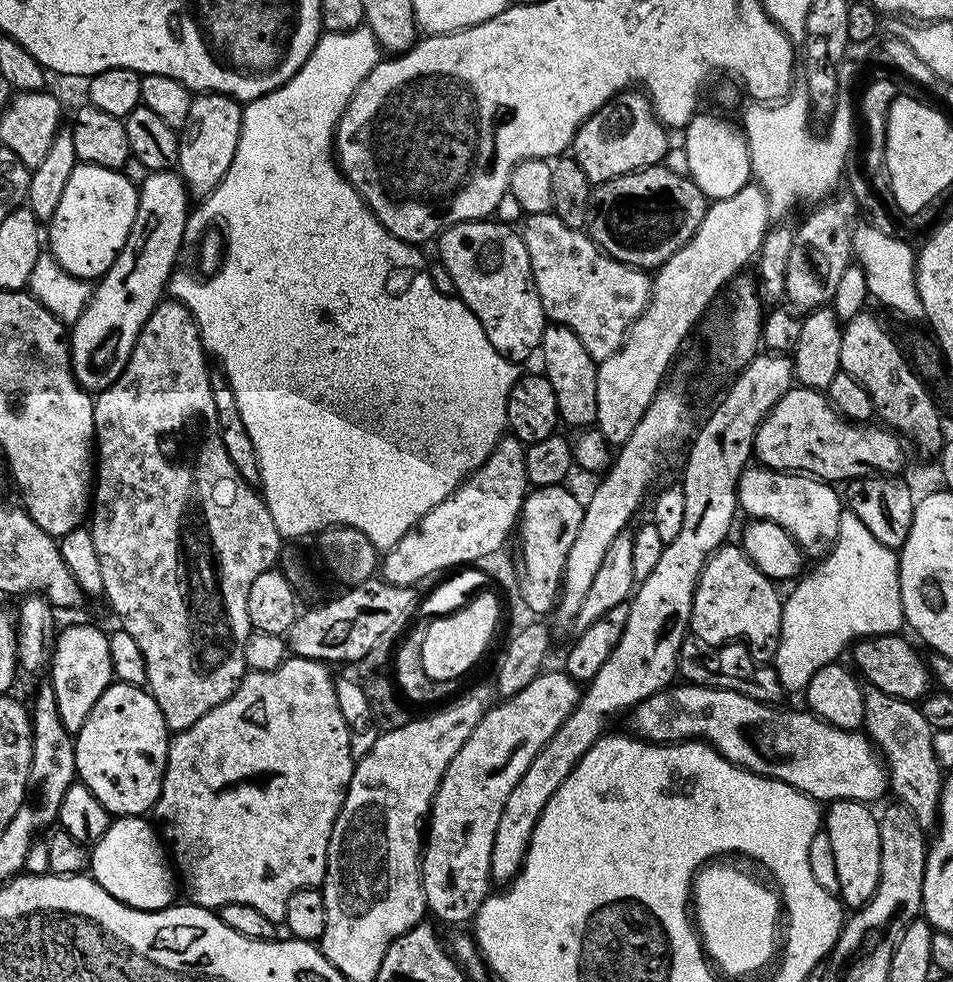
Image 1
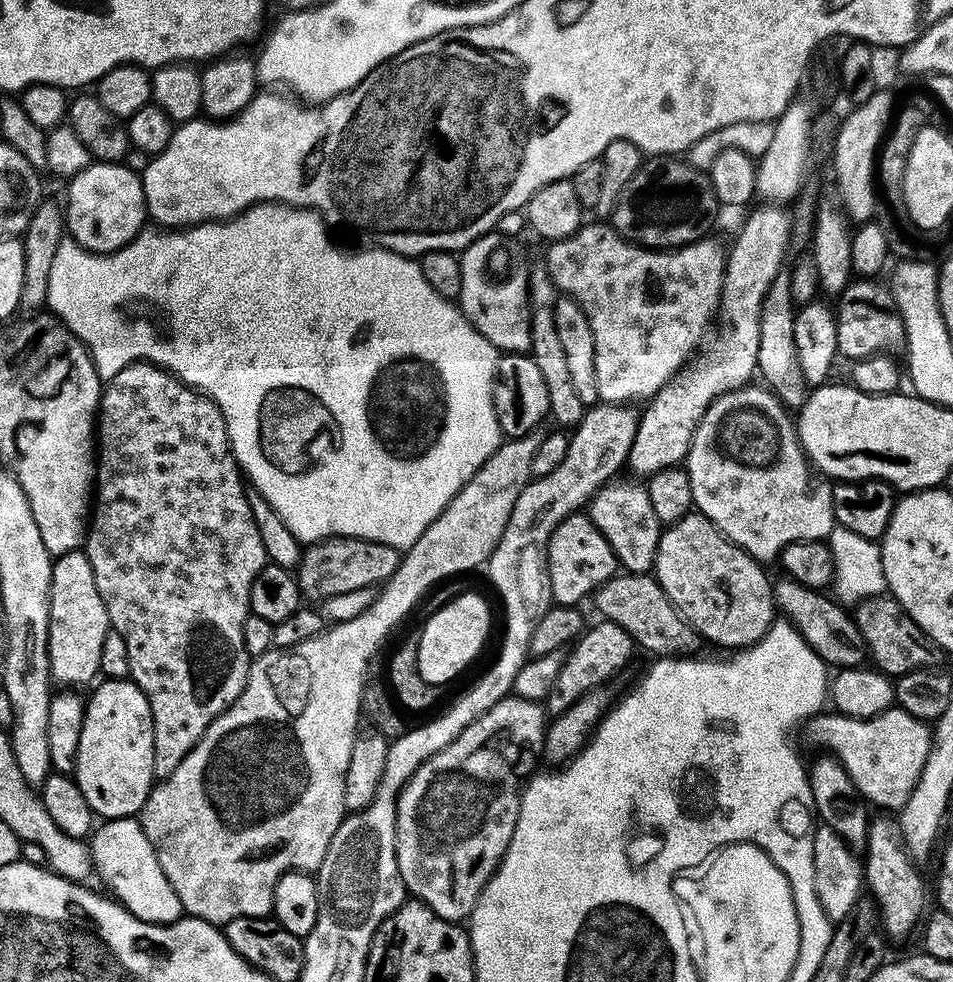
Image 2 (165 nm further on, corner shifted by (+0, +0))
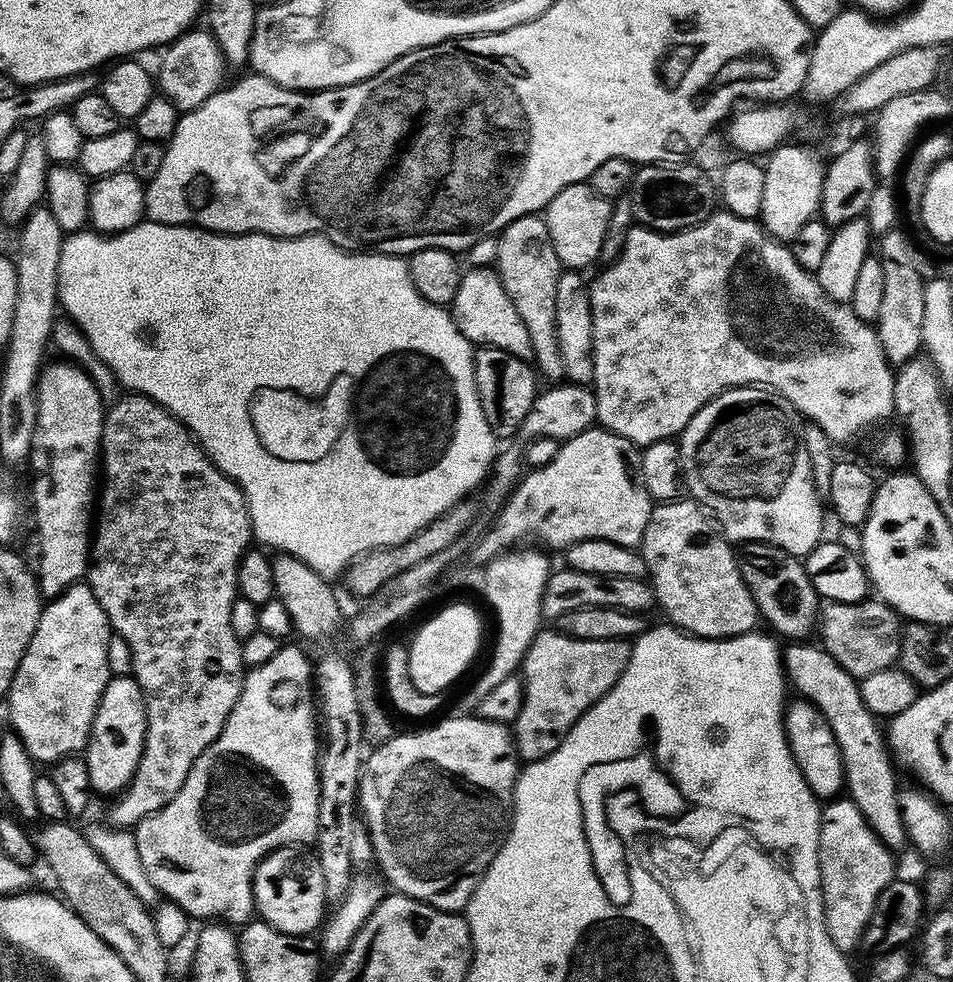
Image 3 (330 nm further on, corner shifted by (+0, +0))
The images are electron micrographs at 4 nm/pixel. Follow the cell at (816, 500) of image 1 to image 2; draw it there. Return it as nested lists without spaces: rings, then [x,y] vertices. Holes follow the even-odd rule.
[[[752,387],[727,392],[706,410],[690,442],[686,471],[695,511],[710,518],[716,529],[743,552],[749,552],[761,562],[769,562],[775,561],[786,546],[799,540],[827,541],[836,519],[832,509],[831,487],[812,488],[810,461],[804,455],[789,409],[767,387]]]

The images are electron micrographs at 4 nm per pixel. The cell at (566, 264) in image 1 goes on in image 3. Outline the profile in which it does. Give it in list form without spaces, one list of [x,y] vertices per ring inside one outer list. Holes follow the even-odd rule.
[[[727,210],[713,211],[701,224],[684,228],[680,232],[655,232],[653,228],[633,226],[626,234],[620,256],[611,261],[590,280],[590,310],[594,318],[594,378],[591,387],[596,394],[596,419],[599,427],[626,438],[634,446],[653,444],[659,440],[679,437],[684,427],[714,397],[728,388],[767,386],[780,393],[795,406],[805,421],[817,424],[832,439],[833,445],[848,444],[867,428],[883,422],[894,412],[893,365],[884,357],[884,351],[876,337],[876,329],[867,320],[859,320],[847,303],[831,300],[822,290],[813,273],[808,272],[794,258],[791,247],[764,231],[755,219],[738,217]],[[732,284],[741,284],[748,295],[744,304],[744,336],[736,329],[736,316],[732,313]]]

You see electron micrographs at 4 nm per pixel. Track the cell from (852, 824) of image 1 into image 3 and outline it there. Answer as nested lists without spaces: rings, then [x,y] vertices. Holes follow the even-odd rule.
[[[796,698],[793,704],[791,701],[784,709],[784,732],[788,735],[794,762],[802,778],[806,778],[806,786],[810,786],[810,790],[821,801],[839,797],[845,791],[844,767],[838,742],[834,742],[834,730],[830,730],[830,722],[822,718],[820,711],[809,700]]]

